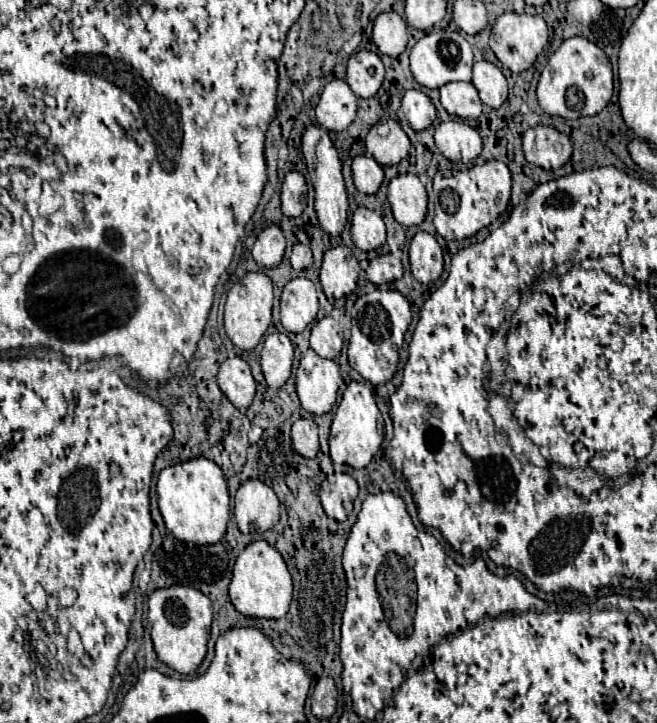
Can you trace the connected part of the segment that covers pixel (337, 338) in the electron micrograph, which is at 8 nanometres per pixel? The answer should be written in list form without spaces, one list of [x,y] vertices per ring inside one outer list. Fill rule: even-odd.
[[[324,317],[312,327],[310,347],[324,359],[338,359],[342,351],[342,327],[332,319]]]

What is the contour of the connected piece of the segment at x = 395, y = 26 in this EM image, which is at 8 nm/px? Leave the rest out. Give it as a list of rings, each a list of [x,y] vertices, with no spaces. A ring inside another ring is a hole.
[[[382,13],[374,21],[372,41],[378,51],[388,57],[398,57],[408,45],[408,25],[396,13]]]

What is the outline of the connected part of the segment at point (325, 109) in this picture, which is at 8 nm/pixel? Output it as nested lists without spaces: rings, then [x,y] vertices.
[[[334,79],[326,83],[320,103],[316,107],[316,119],[326,131],[344,131],[356,117],[356,95],[346,81]]]

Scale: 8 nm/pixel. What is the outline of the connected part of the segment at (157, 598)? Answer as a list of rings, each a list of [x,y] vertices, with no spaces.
[[[174,585],[168,589],[156,589],[148,597],[148,607],[150,607],[148,621],[152,627],[150,635],[158,659],[182,675],[194,673],[204,661],[208,649],[210,623],[212,623],[210,599],[198,589]]]

